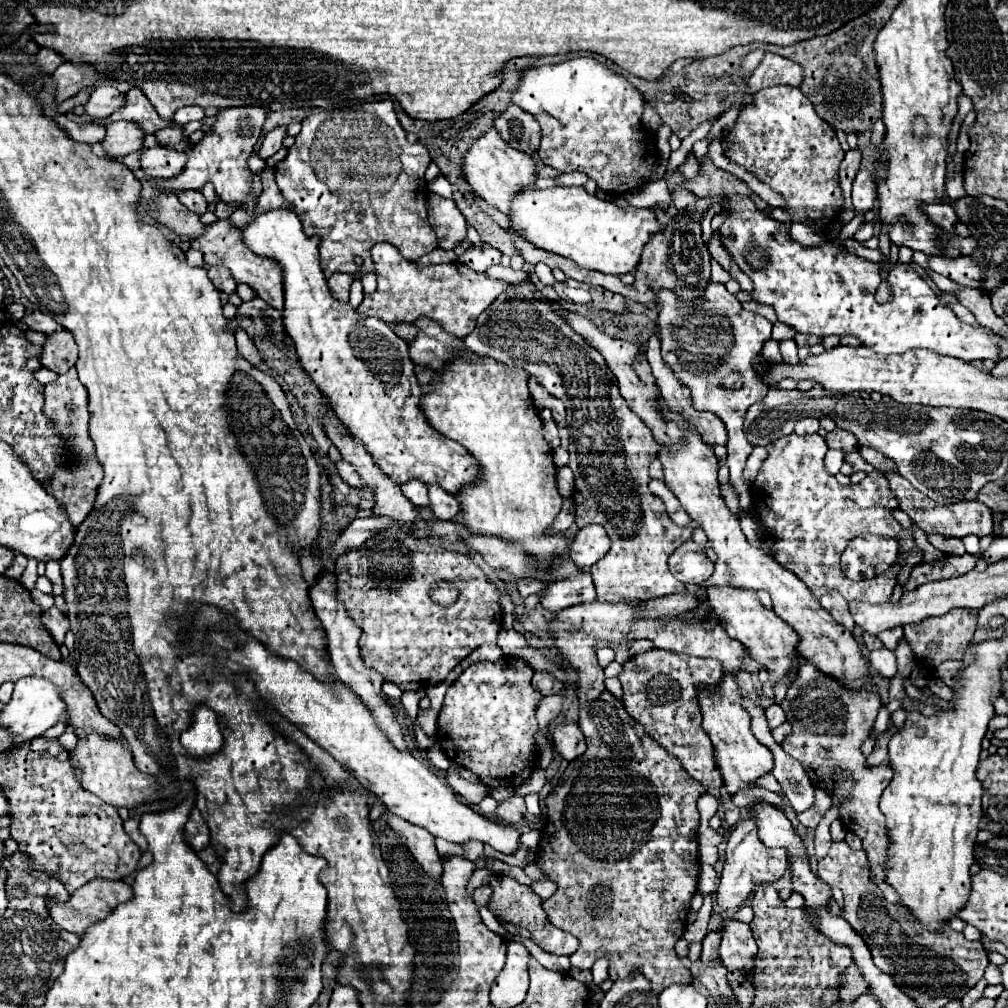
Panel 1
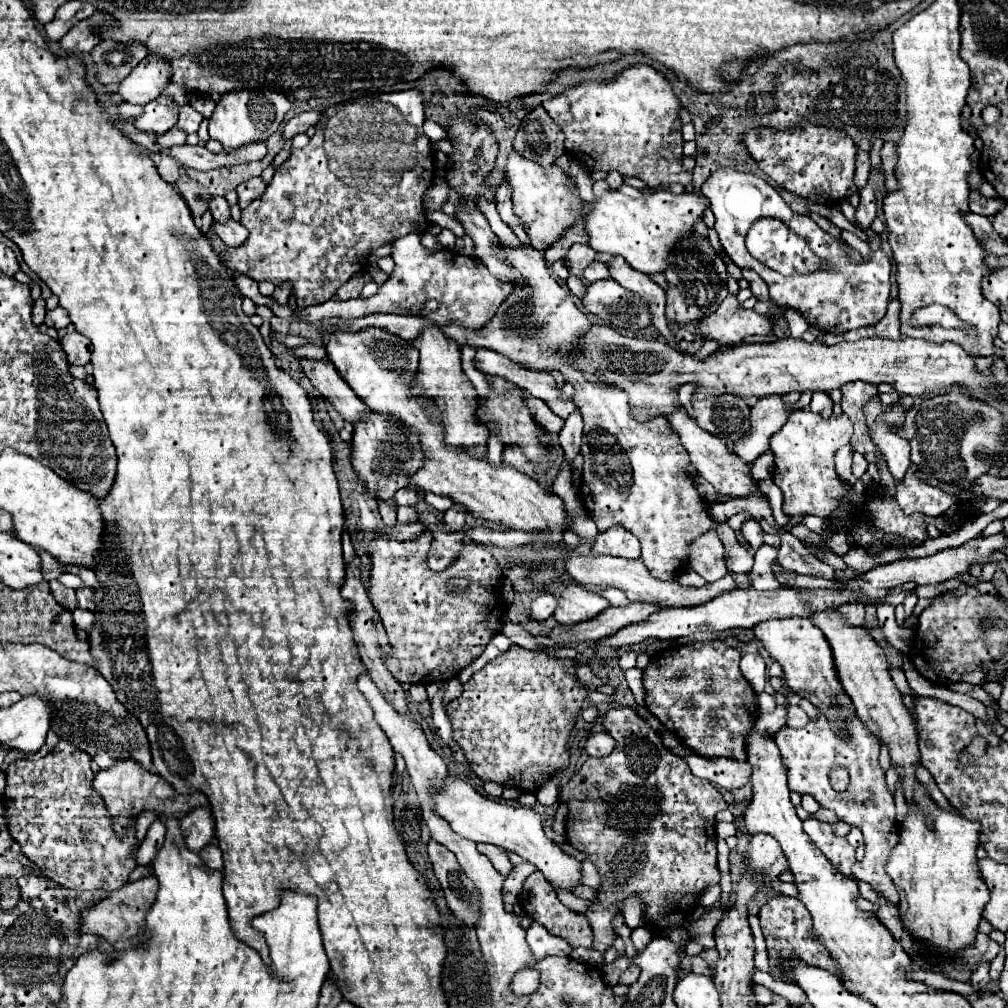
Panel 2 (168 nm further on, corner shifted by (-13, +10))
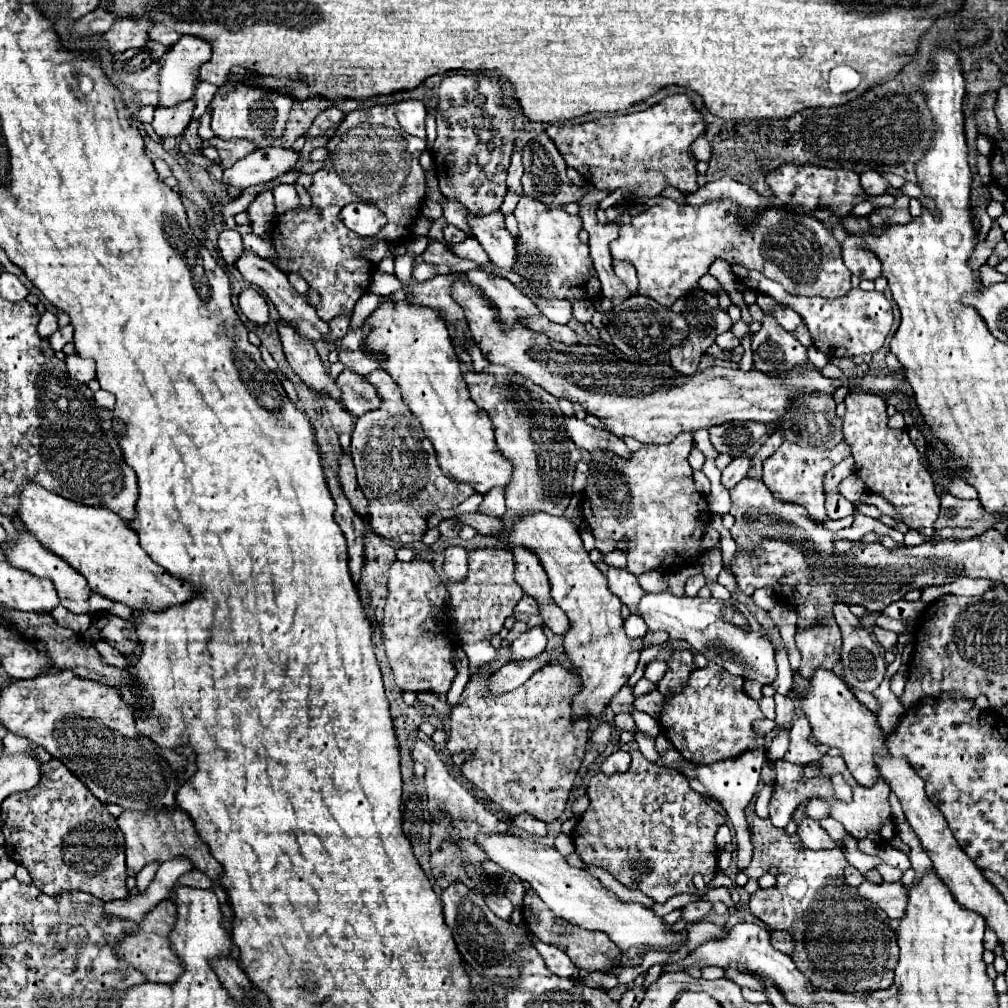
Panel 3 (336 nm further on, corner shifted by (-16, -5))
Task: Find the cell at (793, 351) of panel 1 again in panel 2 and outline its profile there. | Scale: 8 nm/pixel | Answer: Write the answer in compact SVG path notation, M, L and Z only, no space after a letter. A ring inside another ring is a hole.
M785 308L783 316L785 316L785 320L787 320L789 328L791 328L791 336L793 336L793 338L801 338L803 332L809 328L807 320L805 320L797 310L793 310L793 308Z

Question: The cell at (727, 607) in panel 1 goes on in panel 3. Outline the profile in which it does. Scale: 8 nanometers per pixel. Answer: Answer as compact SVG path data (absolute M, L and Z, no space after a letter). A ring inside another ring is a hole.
M818 667L808 681L806 693L800 695L800 709L808 717L812 735L816 737L816 741L824 743L828 747L840 749L852 777L860 785L864 785L864 787L874 785L874 781L880 777L880 771L876 769L872 755L876 751L878 753L886 751L886 747L884 747L886 737L880 733L876 715L872 711L868 711L854 697L854 693L848 689L848 685L834 671Z

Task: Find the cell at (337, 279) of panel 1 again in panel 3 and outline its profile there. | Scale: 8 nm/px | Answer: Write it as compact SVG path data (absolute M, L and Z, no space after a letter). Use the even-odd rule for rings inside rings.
M342 313L342 315L334 317L334 319L328 323L328 325L330 325L330 339L332 339L332 337L334 337L334 339L342 339L342 337L346 335L348 327L350 327L350 319L352 319L350 313Z

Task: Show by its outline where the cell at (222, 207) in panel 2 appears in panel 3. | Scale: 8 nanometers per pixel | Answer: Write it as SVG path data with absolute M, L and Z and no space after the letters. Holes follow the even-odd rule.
M224 229L218 237L218 249L220 249L220 255L222 259L232 265L236 261L236 257L242 255L244 247L242 247L242 237L238 231L232 231L232 229Z

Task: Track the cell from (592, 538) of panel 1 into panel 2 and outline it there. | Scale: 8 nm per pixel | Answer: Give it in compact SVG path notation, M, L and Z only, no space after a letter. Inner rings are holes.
M609 528L609 532L597 534L593 542L593 554L601 556L619 556L627 560L637 560L641 556L641 548L637 538L631 536L631 532L625 532L625 528Z

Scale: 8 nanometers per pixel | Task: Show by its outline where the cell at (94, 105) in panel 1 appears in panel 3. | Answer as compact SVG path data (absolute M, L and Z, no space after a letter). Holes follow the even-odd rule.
M194 35L182 39L160 59L158 107L174 107L194 93L196 71L212 55L210 45Z

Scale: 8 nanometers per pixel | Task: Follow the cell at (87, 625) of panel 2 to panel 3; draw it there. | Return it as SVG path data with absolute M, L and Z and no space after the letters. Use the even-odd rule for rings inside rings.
M98 641L94 647L96 647L96 651L102 655L104 663L114 665L114 667L126 667L126 659L124 659L124 655L122 655L120 651L116 651L114 647L110 647L106 641Z

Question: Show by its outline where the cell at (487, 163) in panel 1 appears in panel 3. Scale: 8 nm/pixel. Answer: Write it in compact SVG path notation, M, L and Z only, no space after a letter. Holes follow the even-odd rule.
M520 197L514 217L518 221L520 237L518 237L518 263L516 273L524 277L522 287L538 289L538 295L564 297L568 301L574 299L596 299L600 293L600 281L596 277L588 245L584 245L578 237L582 231L580 215L570 215L564 207L548 207L538 203L538 199Z

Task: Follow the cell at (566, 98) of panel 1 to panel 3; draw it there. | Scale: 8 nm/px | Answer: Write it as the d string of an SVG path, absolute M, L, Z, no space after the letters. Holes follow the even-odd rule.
M668 95L660 103L628 115L616 115L616 117L602 117L596 121L580 123L580 125L550 125L546 129L548 137L556 143L558 151L564 155L568 167L574 167L590 185L598 189L622 189L624 197L628 201L642 201L646 197L660 195L666 187L676 187L684 195L698 191L698 171L696 171L696 159L690 153L690 143L704 133L704 119L694 109L690 99L686 95Z

